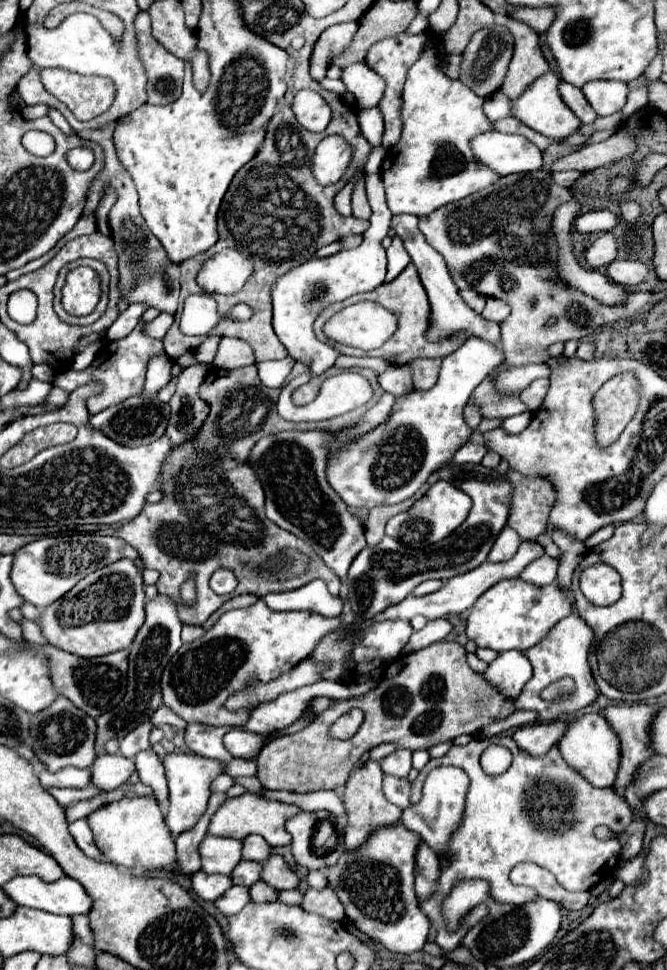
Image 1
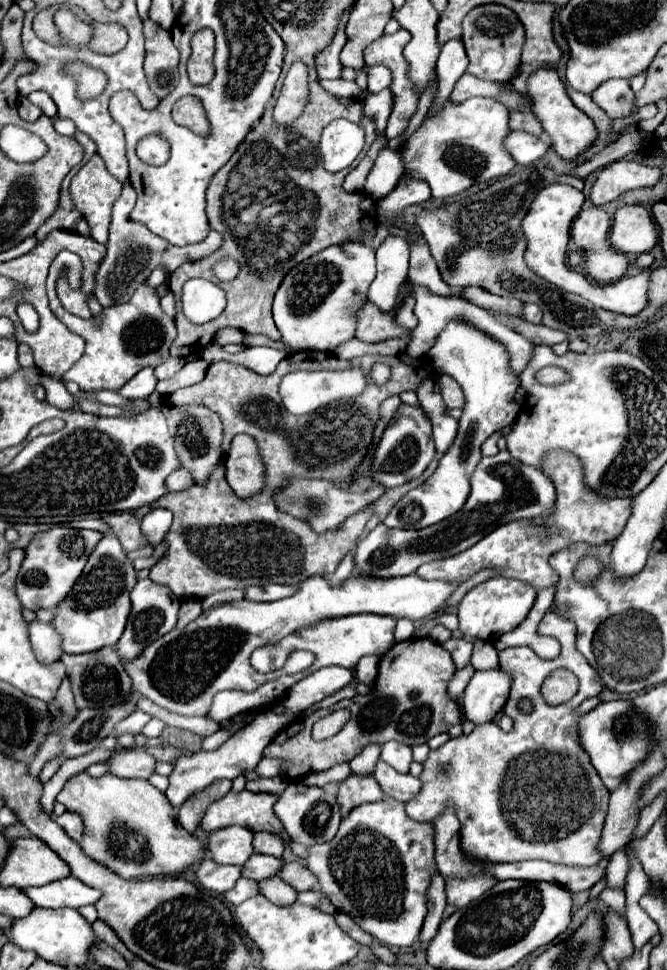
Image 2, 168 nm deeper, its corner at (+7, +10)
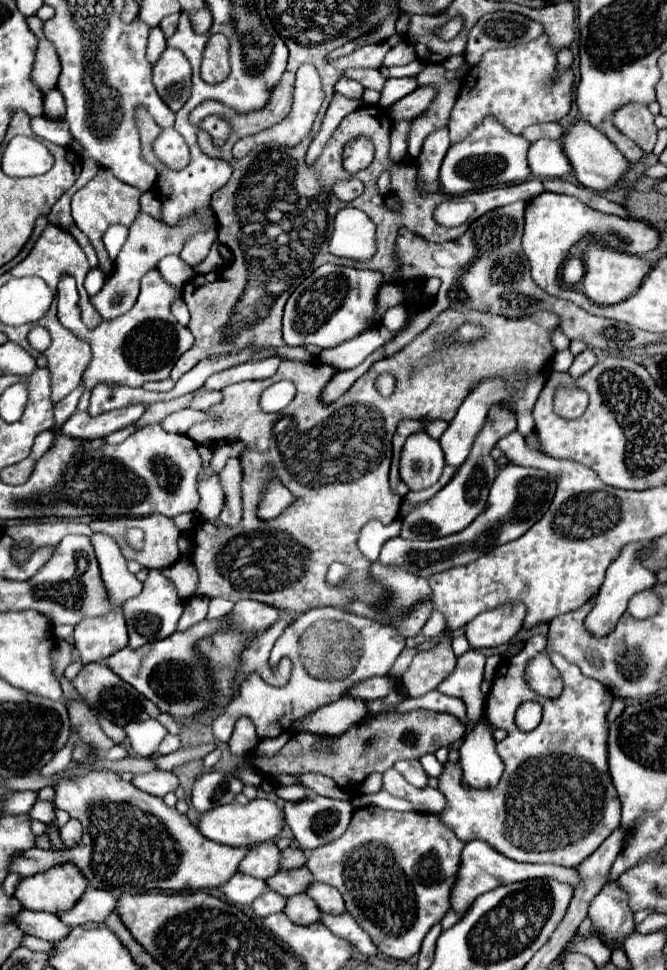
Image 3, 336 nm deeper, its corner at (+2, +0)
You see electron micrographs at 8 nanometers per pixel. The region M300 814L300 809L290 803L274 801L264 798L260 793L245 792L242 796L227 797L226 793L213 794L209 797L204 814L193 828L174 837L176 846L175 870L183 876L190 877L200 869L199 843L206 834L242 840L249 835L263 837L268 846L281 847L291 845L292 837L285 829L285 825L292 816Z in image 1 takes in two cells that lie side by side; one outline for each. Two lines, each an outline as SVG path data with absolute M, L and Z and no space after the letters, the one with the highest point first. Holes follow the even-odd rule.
M247 791L242 796L228 797L223 801L223 804L218 806L218 810L211 816L208 833L211 833L212 836L236 838L239 840L249 835L259 835L271 847L291 845L292 837L286 831L285 825L292 816L297 814L300 814L298 806L266 799L260 793Z
M226 793L213 794L209 797L204 814L193 828L182 832L178 837L174 837L176 846L175 870L183 876L190 877L200 869L199 843L208 834L208 826L211 816L218 810L218 806L227 799Z

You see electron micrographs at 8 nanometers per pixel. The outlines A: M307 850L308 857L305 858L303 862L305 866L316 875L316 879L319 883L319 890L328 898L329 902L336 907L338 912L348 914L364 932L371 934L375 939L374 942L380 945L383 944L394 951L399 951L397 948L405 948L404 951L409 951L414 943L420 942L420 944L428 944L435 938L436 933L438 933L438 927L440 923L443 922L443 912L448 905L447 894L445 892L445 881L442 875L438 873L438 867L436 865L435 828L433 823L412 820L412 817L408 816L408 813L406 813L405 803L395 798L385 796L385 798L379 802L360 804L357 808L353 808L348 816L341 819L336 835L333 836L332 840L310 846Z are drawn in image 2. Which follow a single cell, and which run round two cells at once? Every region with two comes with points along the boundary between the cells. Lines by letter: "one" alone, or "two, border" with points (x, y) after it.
A: two, border (437, 872), (431, 878), (430, 887), (426, 891), (427, 912), (418, 934), (419, 941)

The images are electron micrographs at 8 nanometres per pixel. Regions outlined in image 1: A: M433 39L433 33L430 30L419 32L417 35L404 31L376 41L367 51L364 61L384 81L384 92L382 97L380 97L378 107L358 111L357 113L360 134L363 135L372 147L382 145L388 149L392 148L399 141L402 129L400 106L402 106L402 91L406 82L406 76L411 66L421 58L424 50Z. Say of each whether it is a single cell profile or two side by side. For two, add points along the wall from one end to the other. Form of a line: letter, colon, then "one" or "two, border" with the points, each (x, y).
A: two, border (378, 107), (383, 123), (381, 144)

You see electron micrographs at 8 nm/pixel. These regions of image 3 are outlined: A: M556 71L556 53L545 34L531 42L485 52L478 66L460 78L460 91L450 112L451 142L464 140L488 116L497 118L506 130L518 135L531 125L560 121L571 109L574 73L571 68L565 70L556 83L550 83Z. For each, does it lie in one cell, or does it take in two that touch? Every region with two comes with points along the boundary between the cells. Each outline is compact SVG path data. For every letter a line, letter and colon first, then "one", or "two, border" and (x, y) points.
A: one

